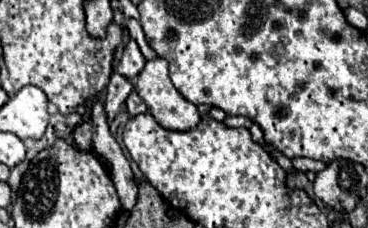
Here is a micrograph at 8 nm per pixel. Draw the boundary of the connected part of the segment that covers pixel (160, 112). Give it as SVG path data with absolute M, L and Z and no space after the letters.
M156 57L152 61L146 63L146 67L140 71L140 75L136 77L136 91L138 95L144 99L144 103L148 105L152 117L164 127L164 129L170 129L170 131L188 131L188 129L194 129L200 121L200 113L196 109L194 103L186 101L178 89L172 85L170 81L170 75L168 75L168 61L162 59L162 57Z

